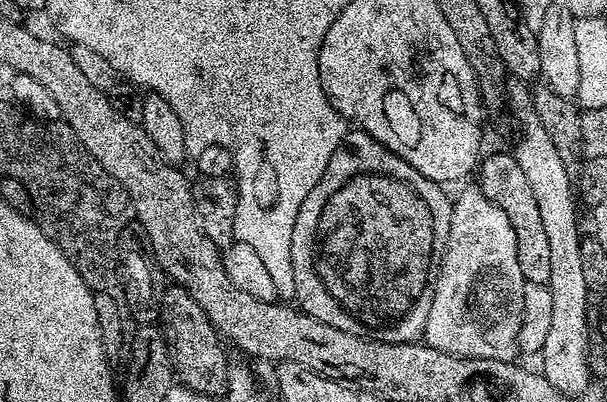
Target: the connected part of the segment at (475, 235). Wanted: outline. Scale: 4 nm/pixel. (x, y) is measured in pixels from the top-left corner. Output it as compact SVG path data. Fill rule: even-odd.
M480 187L465 188L453 200L453 213L451 214L451 230L445 237L445 252L441 255L439 267L435 272L435 294L431 302L431 310L427 318L427 326L423 337L424 343L430 344L435 350L443 350L452 356L466 356L467 358L487 358L488 360L508 360L516 361L517 348L519 352L519 341L521 338L521 325L523 323L523 313L525 311L525 286L527 281L523 278L523 270L519 270L519 254L515 250L515 230L511 230L511 222L507 214L491 198L487 198L481 193Z

